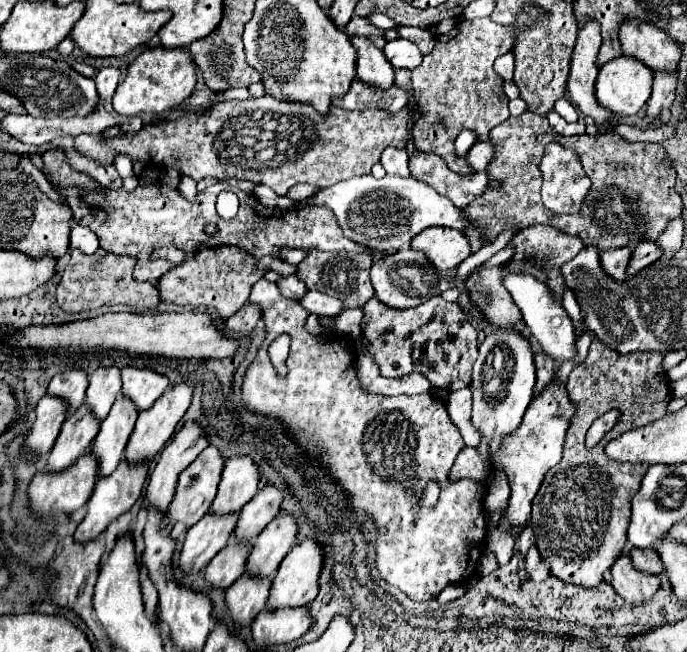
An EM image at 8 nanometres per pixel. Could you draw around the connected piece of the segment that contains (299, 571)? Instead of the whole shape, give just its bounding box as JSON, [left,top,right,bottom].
[267,539,325,609]

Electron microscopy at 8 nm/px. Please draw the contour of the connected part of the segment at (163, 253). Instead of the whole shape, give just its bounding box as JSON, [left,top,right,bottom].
[153,247,185,265]

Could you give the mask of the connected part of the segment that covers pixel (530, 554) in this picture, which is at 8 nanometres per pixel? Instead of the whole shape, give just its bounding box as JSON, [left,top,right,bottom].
[525,543,541,573]

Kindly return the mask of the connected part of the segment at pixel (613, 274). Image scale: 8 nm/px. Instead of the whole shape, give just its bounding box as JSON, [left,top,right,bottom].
[599,247,631,281]

